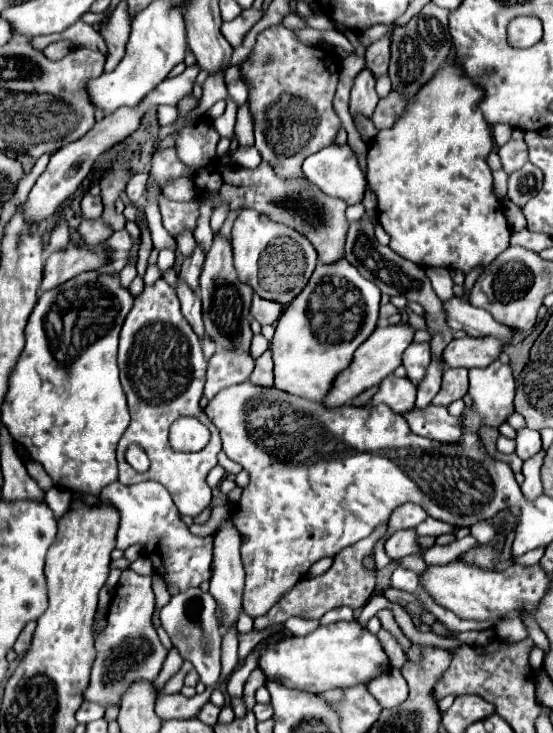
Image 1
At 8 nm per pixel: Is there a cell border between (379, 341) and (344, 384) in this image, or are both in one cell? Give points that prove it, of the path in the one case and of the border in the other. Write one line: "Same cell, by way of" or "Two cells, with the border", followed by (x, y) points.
Same cell, by way of (368, 367)

